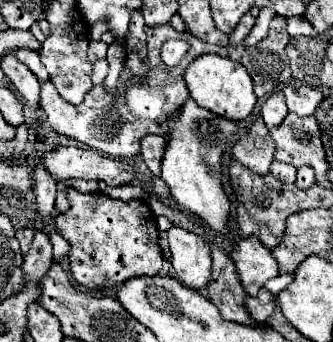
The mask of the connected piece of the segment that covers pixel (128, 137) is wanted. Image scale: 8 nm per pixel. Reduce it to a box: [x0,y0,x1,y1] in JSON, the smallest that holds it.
[40,23,226,159]

